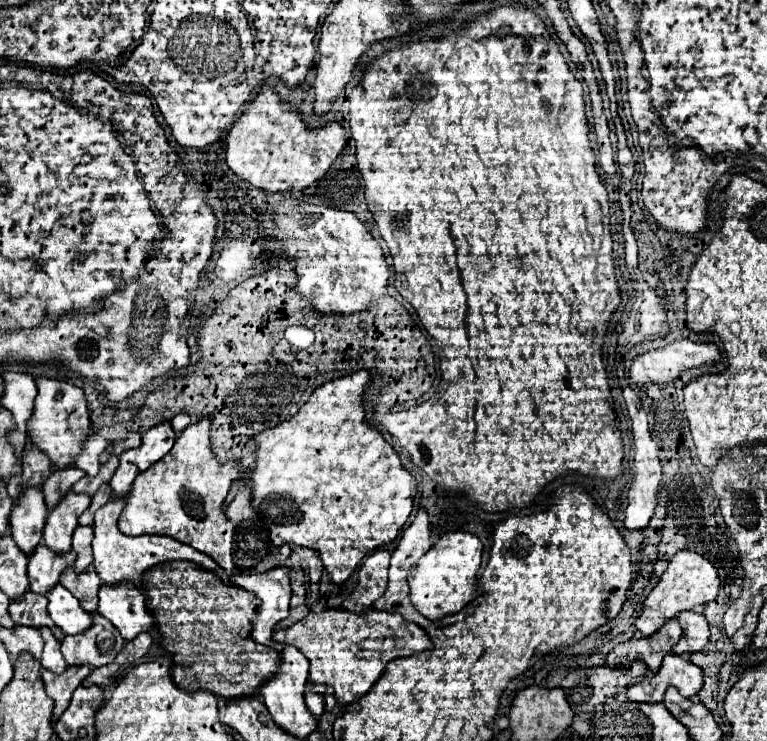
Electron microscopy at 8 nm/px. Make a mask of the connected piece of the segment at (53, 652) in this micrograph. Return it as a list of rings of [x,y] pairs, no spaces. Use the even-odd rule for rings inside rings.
[[[41,628],[41,636],[45,640],[45,648],[43,648],[43,656],[41,656],[41,664],[43,668],[51,670],[51,672],[63,672],[67,668],[67,662],[61,656],[61,642],[53,636],[53,632],[49,628]]]

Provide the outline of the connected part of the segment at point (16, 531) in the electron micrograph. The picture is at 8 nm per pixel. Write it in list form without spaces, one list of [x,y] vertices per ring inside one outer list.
[[[31,488],[19,496],[9,516],[11,536],[15,544],[25,552],[31,554],[43,538],[43,526],[47,518],[47,504],[41,488]]]

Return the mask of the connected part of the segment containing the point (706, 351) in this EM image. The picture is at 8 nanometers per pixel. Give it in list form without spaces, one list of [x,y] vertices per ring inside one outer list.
[[[685,336],[663,350],[641,354],[631,364],[631,380],[637,386],[673,384],[685,370],[719,364],[721,356],[715,344],[697,344]]]

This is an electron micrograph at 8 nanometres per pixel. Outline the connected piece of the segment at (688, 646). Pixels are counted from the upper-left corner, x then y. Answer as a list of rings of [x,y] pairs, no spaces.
[[[681,612],[677,620],[683,628],[683,636],[671,652],[677,656],[701,652],[709,642],[709,624],[705,616],[699,612]]]

